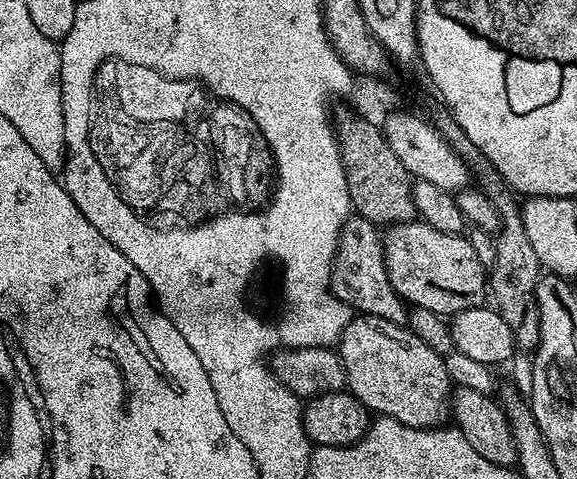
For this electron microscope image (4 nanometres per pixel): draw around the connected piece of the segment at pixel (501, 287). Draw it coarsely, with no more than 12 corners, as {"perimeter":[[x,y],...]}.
{"perimeter":[[451,114],[438,129],[498,209],[486,283],[521,352],[540,343],[538,253],[504,178]]}

